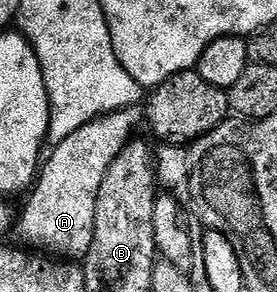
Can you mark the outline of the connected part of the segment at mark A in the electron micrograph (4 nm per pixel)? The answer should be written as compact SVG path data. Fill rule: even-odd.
M141 106L119 109L117 112L107 113L96 117L88 124L84 124L74 131L73 135L57 142L53 146L53 153L43 162L37 181L29 194L30 199L18 217L17 232L35 250L72 261L87 258L90 247L93 246L94 229L97 221L97 193L102 187L102 181L109 171L111 163L128 146L135 136L134 131L143 124L146 113Z

